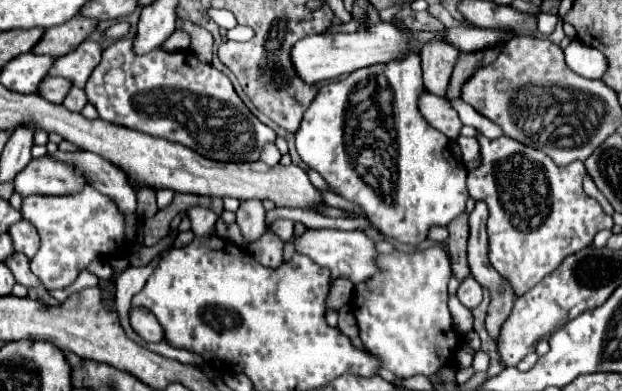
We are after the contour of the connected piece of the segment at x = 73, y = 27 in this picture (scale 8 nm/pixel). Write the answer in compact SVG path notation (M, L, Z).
M74 16L72 20L64 22L62 26L52 26L46 30L42 40L36 44L32 52L36 54L50 54L50 56L64 56L78 48L98 26L98 20L86 16Z

